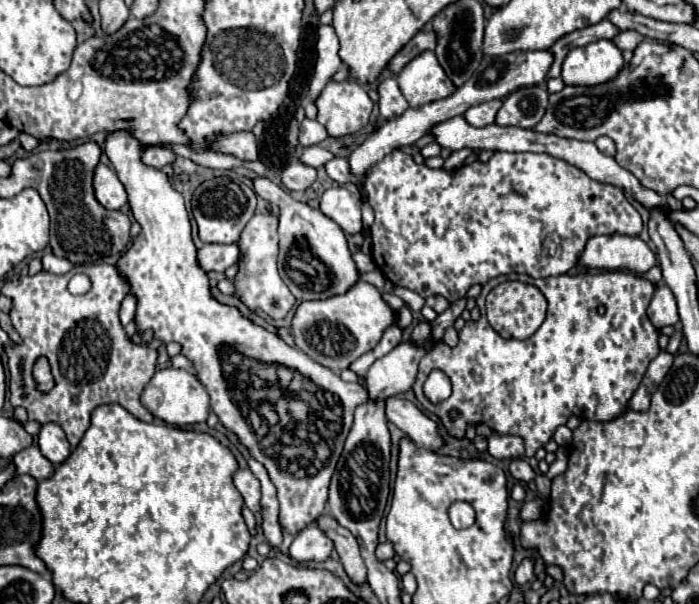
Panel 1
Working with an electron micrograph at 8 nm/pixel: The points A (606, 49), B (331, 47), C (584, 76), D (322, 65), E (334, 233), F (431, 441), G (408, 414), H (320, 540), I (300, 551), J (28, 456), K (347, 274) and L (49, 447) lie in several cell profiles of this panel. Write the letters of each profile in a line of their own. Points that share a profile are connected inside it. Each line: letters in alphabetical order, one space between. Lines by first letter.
A C
B D
E K
F G
H I
J
L

